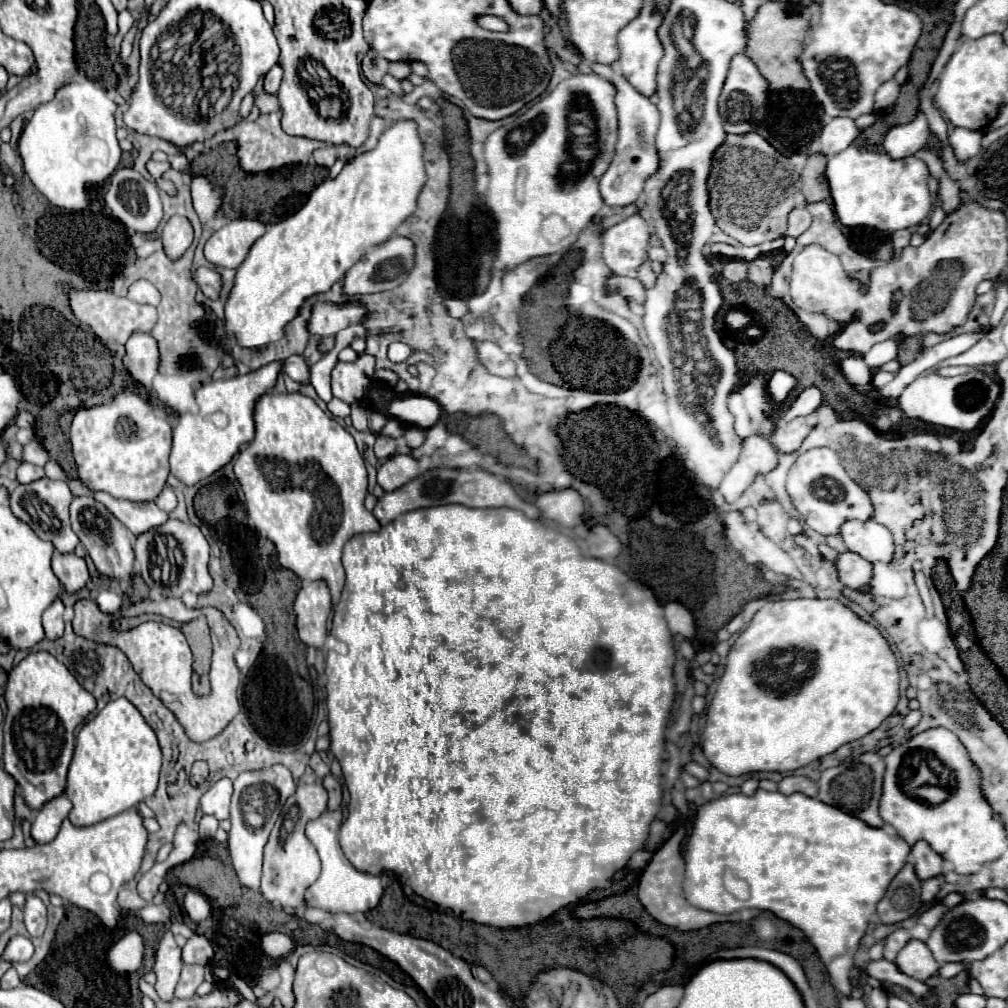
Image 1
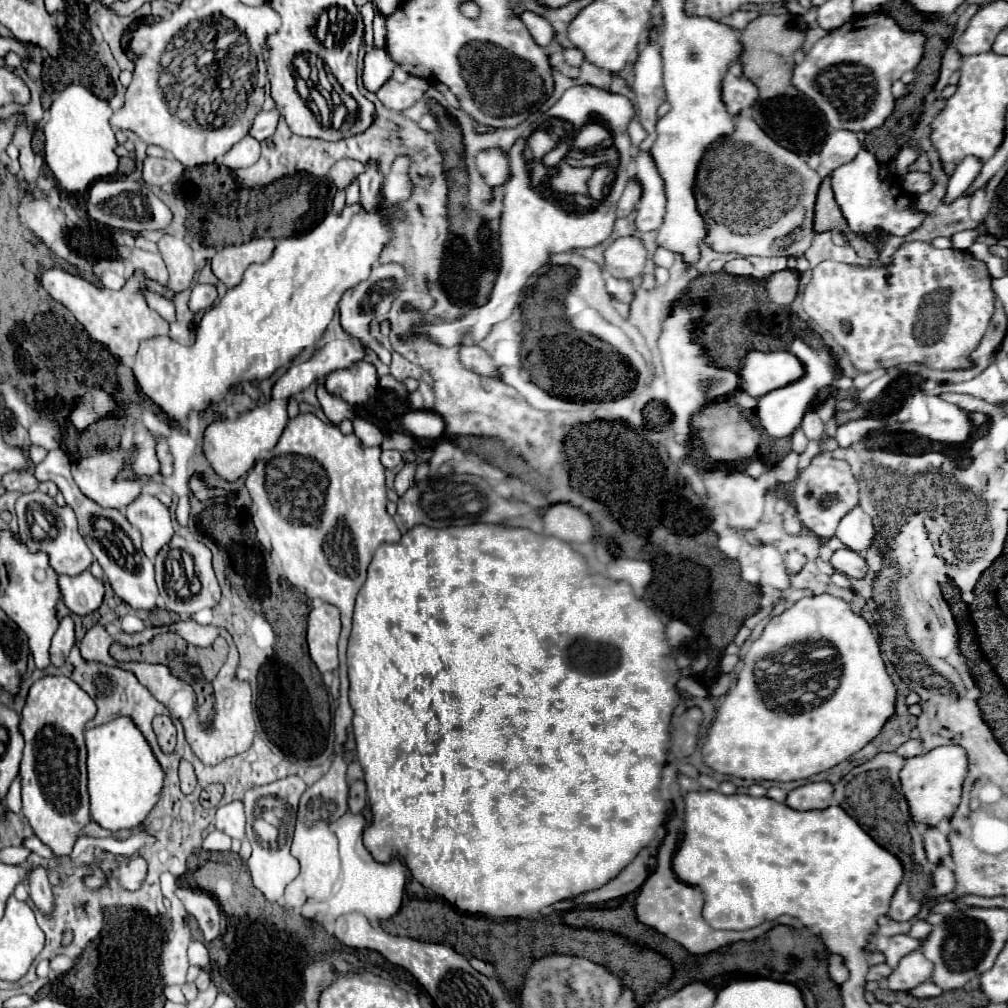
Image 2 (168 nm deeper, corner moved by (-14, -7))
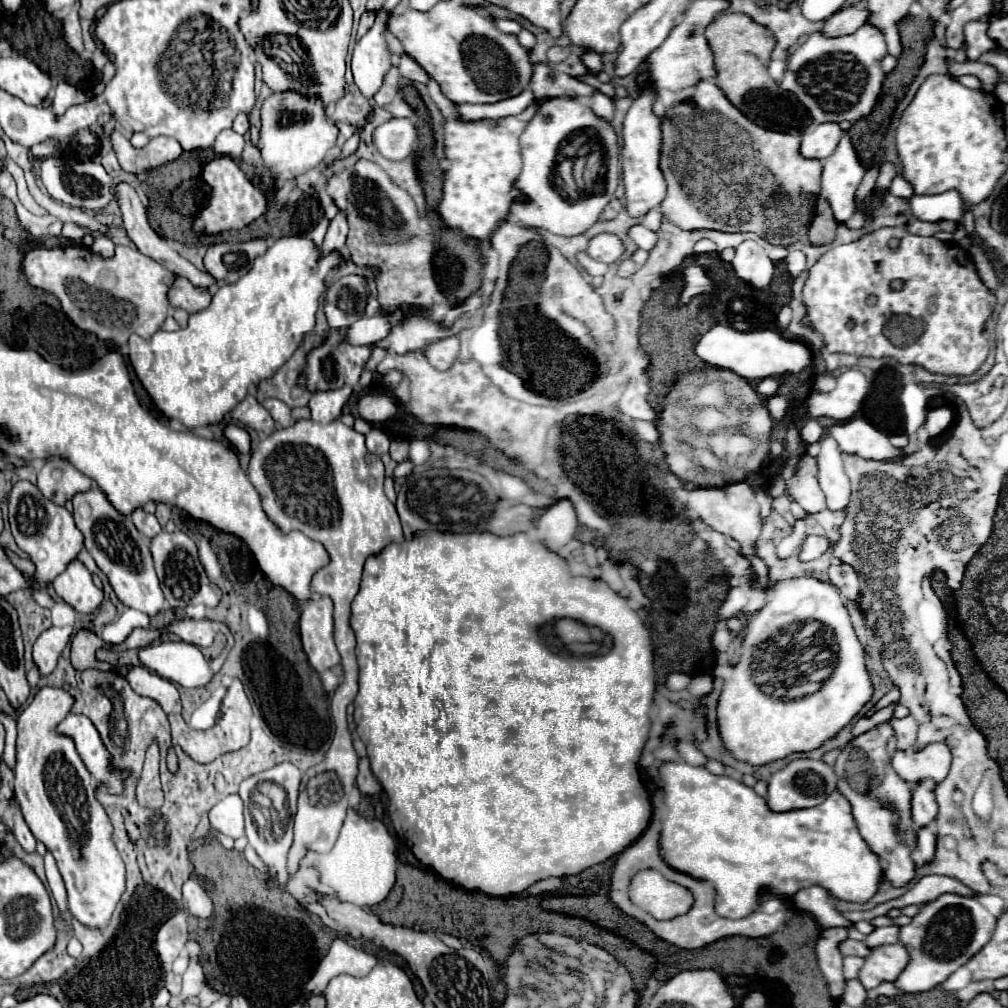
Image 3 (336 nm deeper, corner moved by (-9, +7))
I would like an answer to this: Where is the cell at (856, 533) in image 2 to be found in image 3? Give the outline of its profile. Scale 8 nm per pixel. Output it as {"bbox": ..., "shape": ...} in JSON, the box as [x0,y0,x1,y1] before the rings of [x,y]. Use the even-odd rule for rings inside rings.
{"bbox":[816,437,850,509],"shape":[[[824,437],[822,449],[816,457],[816,479],[826,495],[828,509],[844,509],[850,501],[850,481],[844,473],[842,453],[832,437]]]}

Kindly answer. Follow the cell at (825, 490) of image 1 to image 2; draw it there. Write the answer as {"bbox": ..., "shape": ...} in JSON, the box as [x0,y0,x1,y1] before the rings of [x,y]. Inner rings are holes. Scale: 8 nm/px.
{"bbox":[793,453,861,539],"shape":[[[827,453],[817,455],[811,461],[811,465],[801,473],[801,481],[799,487],[793,491],[793,497],[797,503],[799,521],[821,539],[831,539],[835,535],[839,521],[849,511],[853,511],[861,501],[859,483],[851,473],[849,463],[841,459],[833,459]]]}

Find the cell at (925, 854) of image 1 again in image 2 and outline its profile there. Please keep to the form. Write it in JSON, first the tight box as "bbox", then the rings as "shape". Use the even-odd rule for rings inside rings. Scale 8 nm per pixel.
{"bbox":[925,827,951,865],"shape":[[[935,827],[935,829],[925,829],[925,851],[927,851],[927,859],[933,865],[939,865],[945,857],[951,857],[951,845],[949,839],[945,835],[943,829]]]}

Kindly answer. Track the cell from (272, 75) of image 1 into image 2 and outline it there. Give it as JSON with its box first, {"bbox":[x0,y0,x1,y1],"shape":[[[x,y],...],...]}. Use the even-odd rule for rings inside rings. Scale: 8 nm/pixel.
{"bbox":[249,107,281,141],"shape":[[[275,107],[275,109],[271,109],[271,111],[263,111],[263,113],[259,113],[259,115],[255,117],[253,127],[251,127],[249,133],[251,133],[255,139],[259,139],[259,141],[271,137],[271,135],[275,133],[275,129],[277,129],[279,115],[281,115],[279,107]]]}

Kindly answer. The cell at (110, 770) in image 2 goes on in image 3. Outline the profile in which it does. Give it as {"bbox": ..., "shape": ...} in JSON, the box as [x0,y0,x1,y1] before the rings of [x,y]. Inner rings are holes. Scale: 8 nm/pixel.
{"bbox":[56,715,126,793],"shape":[[[66,715],[66,719],[56,727],[60,735],[66,735],[74,741],[78,755],[82,757],[86,769],[98,783],[106,783],[112,793],[122,791],[122,783],[126,773],[114,771],[110,765],[110,753],[102,745],[98,731],[94,729],[92,721],[86,715]]]}

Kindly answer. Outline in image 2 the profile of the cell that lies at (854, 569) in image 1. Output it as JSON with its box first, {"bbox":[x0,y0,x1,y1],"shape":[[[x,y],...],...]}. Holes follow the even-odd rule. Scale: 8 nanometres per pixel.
{"bbox":[829,549,867,579],"shape":[[[851,549],[835,551],[829,563],[833,565],[833,569],[845,571],[847,575],[851,575],[855,579],[863,579],[867,575],[867,561],[859,553],[855,553]]]}

